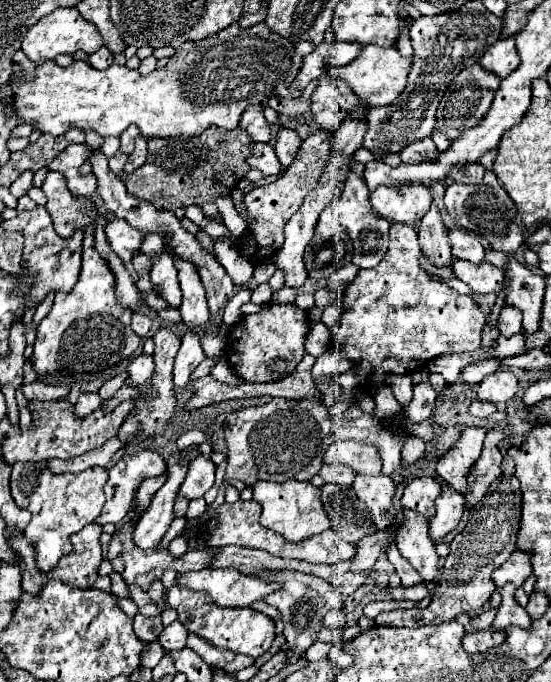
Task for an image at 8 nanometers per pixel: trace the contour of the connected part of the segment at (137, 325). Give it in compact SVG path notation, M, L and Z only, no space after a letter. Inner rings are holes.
M133 312L133 316L131 316L131 328L133 328L141 338L145 338L147 332L149 332L149 328L151 328L151 320L149 320L147 316L139 314L139 312Z

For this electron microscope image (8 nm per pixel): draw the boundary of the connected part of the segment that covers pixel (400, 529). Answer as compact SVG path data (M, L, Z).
M401 508L403 520L397 526L397 548L403 558L423 576L423 580L437 580L439 578L439 556L435 546L427 536L427 518L419 512L411 512L409 508Z

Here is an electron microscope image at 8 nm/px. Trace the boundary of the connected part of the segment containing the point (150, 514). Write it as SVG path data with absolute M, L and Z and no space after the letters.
M175 454L167 462L169 478L167 482L155 492L151 506L143 512L139 524L133 532L133 542L137 548L155 548L161 538L165 536L169 524L173 522L173 504L175 504L175 492L179 484L183 482L183 476L187 474L187 466L179 464L179 454Z

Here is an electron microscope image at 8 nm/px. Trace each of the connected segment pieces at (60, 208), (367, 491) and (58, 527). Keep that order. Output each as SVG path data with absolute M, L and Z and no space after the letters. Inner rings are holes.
M49 172L41 190L47 196L47 212L51 214L55 232L61 238L69 238L79 224L83 224L83 212L79 212L79 204L89 204L89 198L75 200L65 184L65 176L61 172Z
M357 474L355 482L353 482L353 490L355 490L357 498L371 510L371 518L373 518L373 522L375 522L375 526L379 530L387 528L393 522L395 506L393 506L391 500L395 496L395 482L393 482L391 476L383 476L383 474L379 474L379 476L365 476L365 474Z
M45 462L13 464L11 494L19 508L25 508L33 514L31 522L25 526L25 536L33 542L35 564L39 572L43 574L51 572L63 556L69 556L73 550L71 534L79 532L99 516L105 504L105 494L103 494L105 482L107 482L107 472L103 468L89 468L79 474L55 476L53 472L47 470Z

